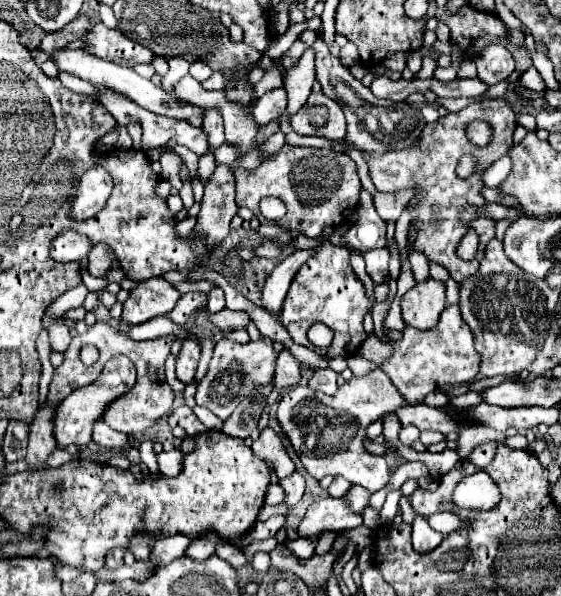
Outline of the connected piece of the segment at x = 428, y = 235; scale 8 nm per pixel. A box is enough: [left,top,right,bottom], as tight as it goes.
[363,100,517,284]

